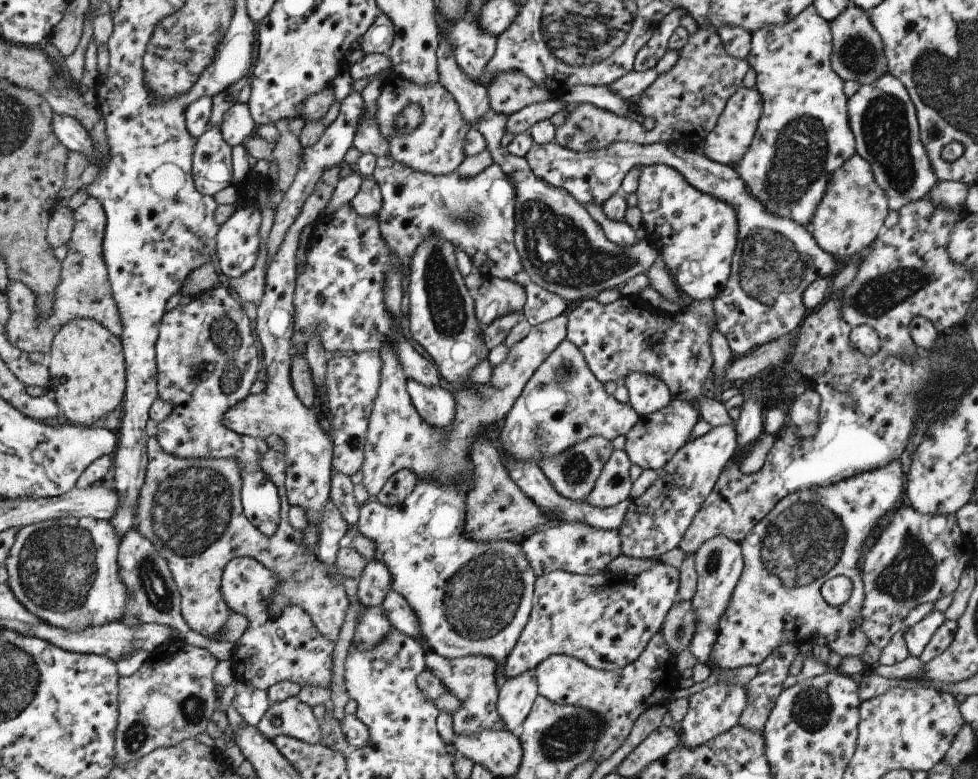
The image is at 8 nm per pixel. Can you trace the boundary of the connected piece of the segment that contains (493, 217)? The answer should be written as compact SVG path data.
M375 78L360 92L363 116L355 128L352 146L361 154L371 153L376 158L371 176L380 190L381 208L377 210L375 218L381 240L395 254L401 276L404 276L407 267L409 269L411 256L415 248L423 242L423 238L439 234L443 240L451 242L454 248L469 256L474 268L484 278L495 277L523 286L525 302L520 317L531 327L563 314L568 305L565 300L553 292L535 286L521 266L514 246L515 191L509 176L503 174L501 168L493 162L485 170L464 177L455 170L443 175L417 172L389 158L388 142L379 134L375 119L380 82Z

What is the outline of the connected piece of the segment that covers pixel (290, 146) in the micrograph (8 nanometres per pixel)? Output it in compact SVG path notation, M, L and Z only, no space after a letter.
M277 120L273 126L279 132L279 138L272 149L271 157L277 164L277 184L281 194L285 194L295 178L299 162L301 162L302 147L299 140L287 128L287 120Z

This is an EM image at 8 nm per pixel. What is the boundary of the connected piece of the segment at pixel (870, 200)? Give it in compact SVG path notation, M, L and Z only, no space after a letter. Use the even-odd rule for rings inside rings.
M855 153L829 177L825 194L811 218L811 236L821 250L843 262L853 254L866 250L882 231L883 220L888 211L887 201L886 194L873 178L868 162Z

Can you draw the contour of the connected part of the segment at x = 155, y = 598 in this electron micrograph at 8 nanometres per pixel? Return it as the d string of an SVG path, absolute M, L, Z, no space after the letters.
M134 527L129 528L120 539L116 563L119 568L121 582L125 584L127 598L125 598L125 610L121 616L121 623L128 628L137 624L155 623L161 626L169 626L177 631L176 638L189 645L204 648L213 655L217 661L227 661L235 651L235 642L208 640L201 634L193 632L183 621L180 613L180 594L168 564L164 558L157 554L157 550L151 546L149 540L143 538Z

